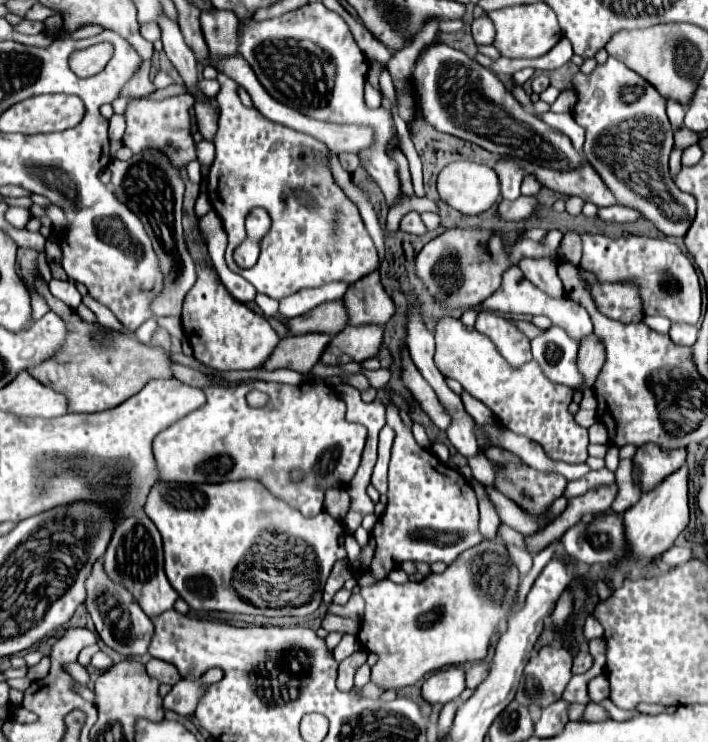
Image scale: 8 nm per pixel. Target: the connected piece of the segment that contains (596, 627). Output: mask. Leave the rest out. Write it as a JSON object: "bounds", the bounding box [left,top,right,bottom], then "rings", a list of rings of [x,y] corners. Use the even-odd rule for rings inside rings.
{"bounds":[584,614,604,640],"rings":[[[590,614],[590,616],[586,618],[586,624],[584,624],[584,636],[586,636],[586,640],[592,640],[592,638],[602,636],[602,634],[604,634],[602,624],[594,618],[594,614]]]}

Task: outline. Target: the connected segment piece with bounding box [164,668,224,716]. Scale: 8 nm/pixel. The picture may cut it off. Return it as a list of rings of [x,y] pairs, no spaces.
[[[210,668],[200,678],[196,678],[196,680],[180,678],[178,684],[166,694],[164,708],[170,708],[170,710],[178,712],[180,716],[194,714],[202,694],[206,692],[206,686],[218,682],[222,676],[224,676],[224,672],[220,668]]]

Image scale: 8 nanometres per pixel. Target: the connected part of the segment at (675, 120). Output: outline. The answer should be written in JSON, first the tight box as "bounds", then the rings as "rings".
{"bounds":[668,102,686,128],"rings":[[[670,102],[668,104],[668,118],[670,118],[674,128],[682,128],[684,126],[684,112],[686,112],[686,108],[680,106],[678,102]]]}

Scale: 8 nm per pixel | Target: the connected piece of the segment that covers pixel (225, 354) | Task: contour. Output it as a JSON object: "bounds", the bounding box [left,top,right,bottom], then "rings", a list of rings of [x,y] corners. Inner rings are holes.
{"bounds":[182,262,280,370],"rings":[[[196,262],[198,280],[184,298],[182,326],[194,348],[194,358],[216,370],[256,370],[280,342],[268,320],[234,300],[220,284],[214,268]]]}

